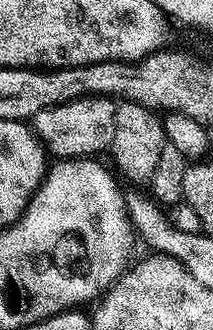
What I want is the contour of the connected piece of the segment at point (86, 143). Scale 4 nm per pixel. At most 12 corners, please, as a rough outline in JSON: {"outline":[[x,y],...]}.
{"outline":[[83,96],[38,110],[30,127],[49,157],[111,149],[117,101]]}

